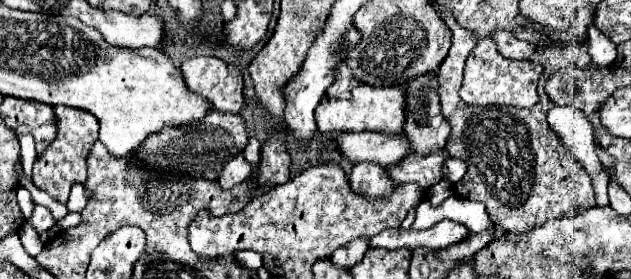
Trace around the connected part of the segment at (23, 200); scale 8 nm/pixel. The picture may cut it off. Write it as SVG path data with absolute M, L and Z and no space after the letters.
M18 186L18 206L20 206L20 210L24 212L24 216L30 218L32 208L34 208L34 202L32 202L32 198L30 198L30 192L28 192L24 186Z

